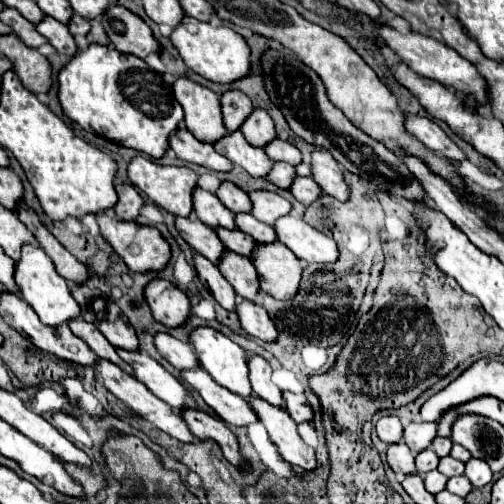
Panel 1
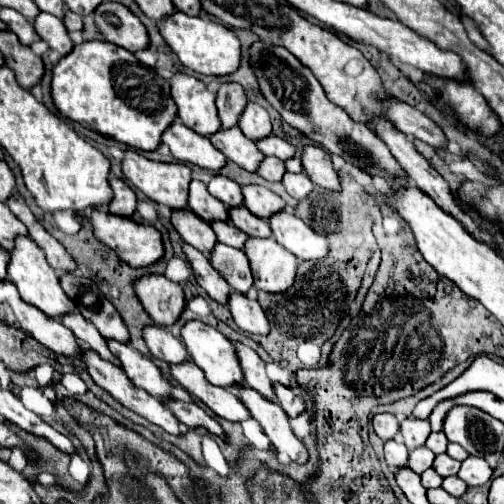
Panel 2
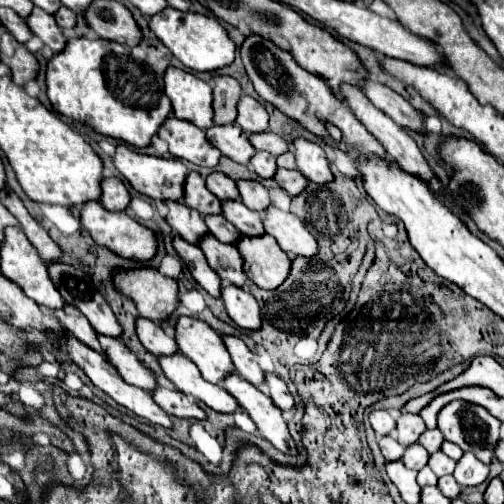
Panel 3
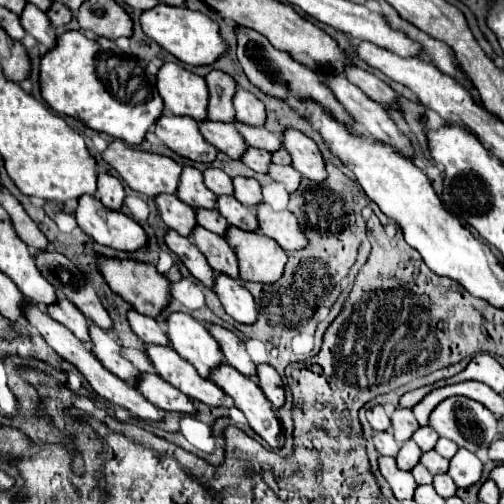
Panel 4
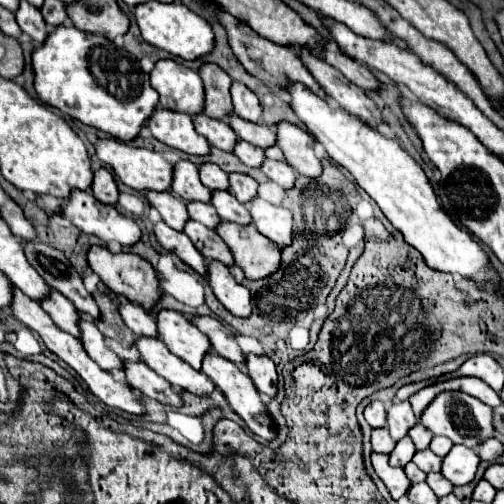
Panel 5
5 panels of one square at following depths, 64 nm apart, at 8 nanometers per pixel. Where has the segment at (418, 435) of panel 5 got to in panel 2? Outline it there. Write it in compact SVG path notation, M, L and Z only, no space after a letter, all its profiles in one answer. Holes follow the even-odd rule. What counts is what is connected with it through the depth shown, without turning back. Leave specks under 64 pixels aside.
M432 432L426 440L426 446L434 452L434 454L442 454L446 452L446 446L448 446L448 438L444 436L444 432Z

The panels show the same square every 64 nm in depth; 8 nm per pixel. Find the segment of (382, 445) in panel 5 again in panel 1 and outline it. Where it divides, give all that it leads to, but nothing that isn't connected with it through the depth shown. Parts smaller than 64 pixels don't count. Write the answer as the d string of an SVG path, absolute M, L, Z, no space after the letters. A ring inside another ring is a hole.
M406 444L388 446L388 464L396 472L398 478L404 478L408 474L418 474L414 458L416 458L416 454Z

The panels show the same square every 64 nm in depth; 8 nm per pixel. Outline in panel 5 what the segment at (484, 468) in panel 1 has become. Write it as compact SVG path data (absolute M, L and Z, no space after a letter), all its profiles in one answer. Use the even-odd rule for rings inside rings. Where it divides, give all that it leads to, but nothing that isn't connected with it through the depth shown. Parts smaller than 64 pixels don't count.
M454 446L448 456L444 456L442 464L442 476L448 478L454 486L470 484L476 476L480 458L474 450L464 446Z

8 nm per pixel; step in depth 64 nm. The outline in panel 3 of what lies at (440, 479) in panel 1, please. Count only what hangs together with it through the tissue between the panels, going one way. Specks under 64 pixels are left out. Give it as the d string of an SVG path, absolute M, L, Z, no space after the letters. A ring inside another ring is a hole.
M424 466L424 468L418 472L418 484L420 484L420 486L436 486L436 480L438 480L438 476L436 476L428 466Z

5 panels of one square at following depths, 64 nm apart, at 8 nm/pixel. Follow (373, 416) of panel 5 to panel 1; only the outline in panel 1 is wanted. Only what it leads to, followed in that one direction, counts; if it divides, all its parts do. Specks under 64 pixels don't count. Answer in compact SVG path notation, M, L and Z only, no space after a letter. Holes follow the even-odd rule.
M384 416L376 424L376 432L382 442L386 444L396 444L402 438L402 424L396 416Z

